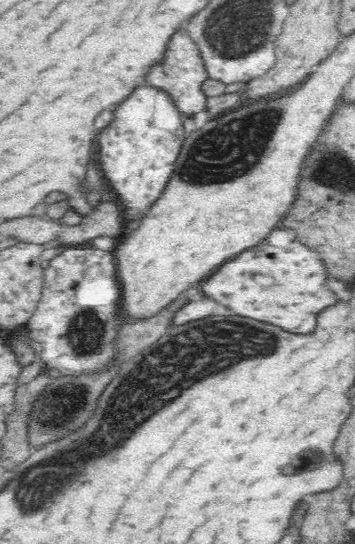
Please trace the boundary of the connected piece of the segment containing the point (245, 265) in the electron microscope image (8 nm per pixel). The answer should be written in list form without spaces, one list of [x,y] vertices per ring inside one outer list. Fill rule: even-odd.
[[[296,239],[292,240],[292,245],[296,246],[296,252],[286,252],[288,262],[284,270],[278,270],[278,266],[268,266],[268,260],[274,256],[266,256],[266,252],[254,252],[246,250],[232,262],[226,262],[220,266],[204,284],[202,290],[212,296],[214,300],[232,306],[238,316],[254,318],[254,320],[264,320],[268,324],[280,326],[286,332],[294,334],[310,334],[316,328],[316,318],[318,314],[334,306],[338,302],[334,292],[322,292],[326,286],[328,274],[324,259],[318,251],[309,248],[309,246],[298,244]],[[292,258],[292,264],[290,264]]]

